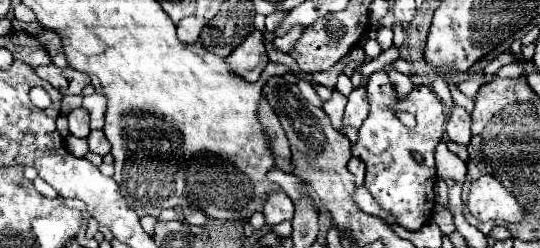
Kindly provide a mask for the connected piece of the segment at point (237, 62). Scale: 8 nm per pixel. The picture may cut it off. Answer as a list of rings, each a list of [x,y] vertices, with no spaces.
[[[254,30],[236,50],[226,58],[230,72],[238,74],[246,82],[256,82],[260,78],[260,72],[268,64],[268,54],[264,48],[262,34]]]

